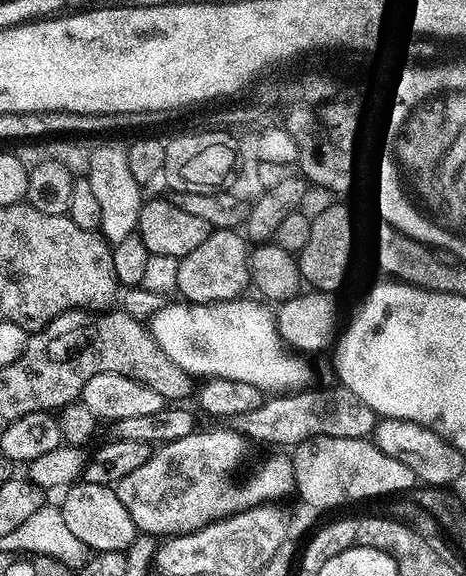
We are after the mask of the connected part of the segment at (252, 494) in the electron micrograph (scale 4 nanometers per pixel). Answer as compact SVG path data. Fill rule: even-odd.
M195 429L190 435L181 437L180 440L173 440L171 443L164 443L158 449L152 450L151 456L145 461L145 465L140 465L138 469L133 469L129 477L121 477L119 483L114 484L117 497L121 497L121 505L129 509L129 517L133 517L133 525L144 535L152 537L168 537L172 535L189 534L192 531L201 530L219 519L229 518L239 511L249 510L250 507L259 507L263 504L274 504L277 499L283 499L287 494L295 491L295 474L290 458L282 450L268 449L266 446L251 442L245 435L239 435L236 431L224 429L224 431L200 431Z

